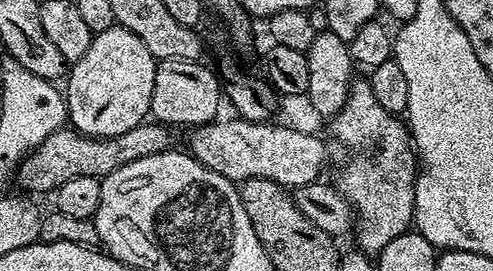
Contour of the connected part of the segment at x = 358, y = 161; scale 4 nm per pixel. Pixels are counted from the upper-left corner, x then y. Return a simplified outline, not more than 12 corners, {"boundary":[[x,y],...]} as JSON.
{"boundary":[[356,78],[331,117],[352,151],[334,184],[355,247],[413,227],[418,157],[407,123]]}

